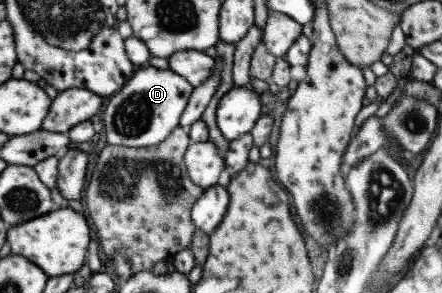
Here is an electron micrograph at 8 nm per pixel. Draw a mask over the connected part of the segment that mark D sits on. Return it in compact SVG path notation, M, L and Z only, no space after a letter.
M149 65L143 68L139 67L134 77L120 91L112 95L101 113L103 126L106 130L107 145L144 148L165 143L181 126L182 115L189 105L194 89L195 86L190 84L184 76L169 68L160 70L160 68Z

